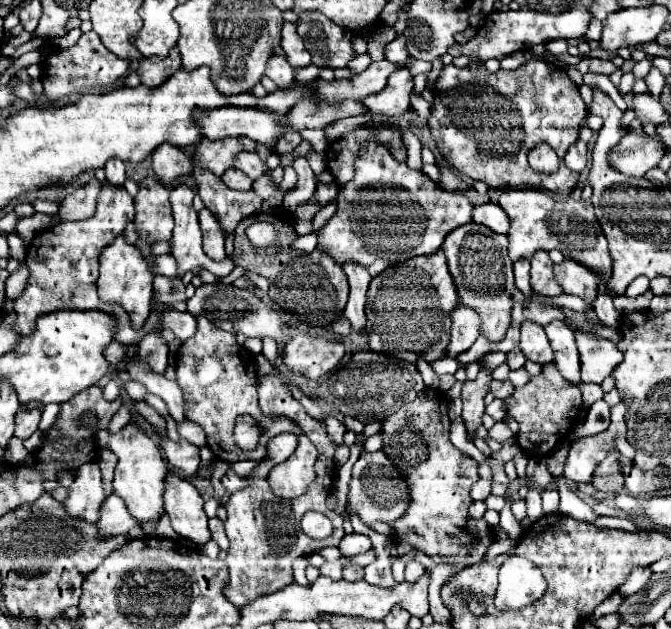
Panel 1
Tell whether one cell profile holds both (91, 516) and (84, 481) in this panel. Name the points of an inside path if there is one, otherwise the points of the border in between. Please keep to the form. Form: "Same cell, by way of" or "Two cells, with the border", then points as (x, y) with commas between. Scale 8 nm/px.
Same cell, by way of (92, 499)

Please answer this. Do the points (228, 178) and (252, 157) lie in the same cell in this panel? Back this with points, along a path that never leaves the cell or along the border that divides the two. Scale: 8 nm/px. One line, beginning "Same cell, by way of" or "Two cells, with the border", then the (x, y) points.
Two cells, with the border (233, 167), (236, 168), (236, 170), (241, 170), (242, 172), (244, 172), (244, 174), (246, 176), (249, 176), (253, 181)

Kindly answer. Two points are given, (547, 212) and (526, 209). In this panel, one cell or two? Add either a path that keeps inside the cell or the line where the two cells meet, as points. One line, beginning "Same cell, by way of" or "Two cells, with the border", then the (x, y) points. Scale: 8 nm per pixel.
Same cell, by way of (537, 212)

